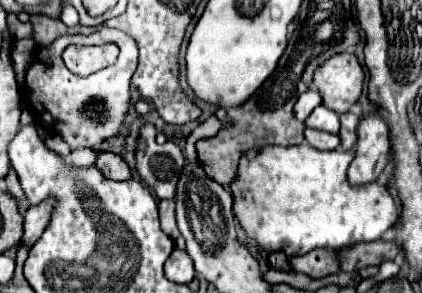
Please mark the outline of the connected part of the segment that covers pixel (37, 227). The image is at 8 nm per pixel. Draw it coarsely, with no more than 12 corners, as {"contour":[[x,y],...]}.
{"contour":[[50,203],[28,207],[20,245],[32,247],[50,221]]}

